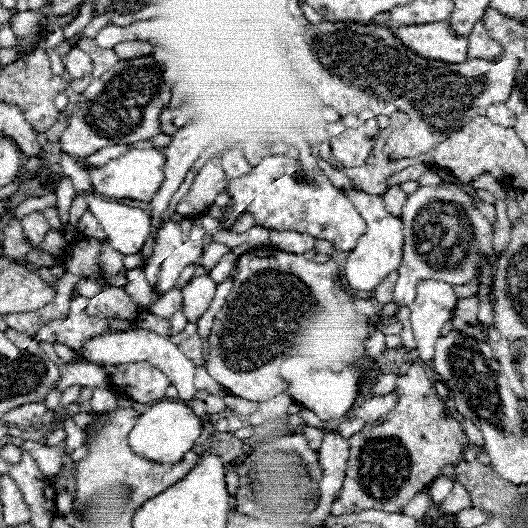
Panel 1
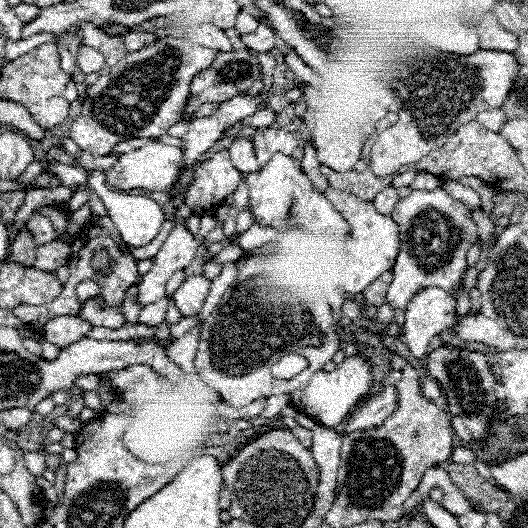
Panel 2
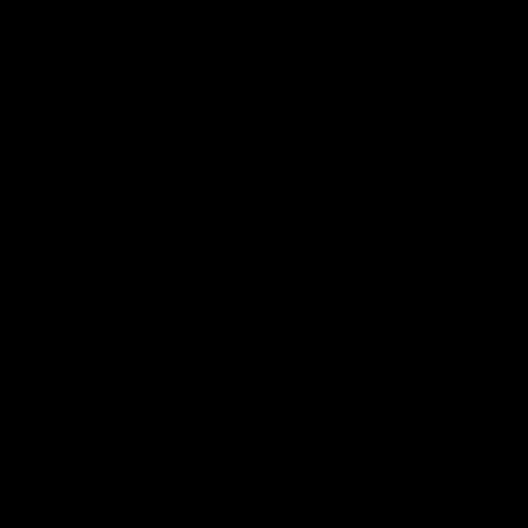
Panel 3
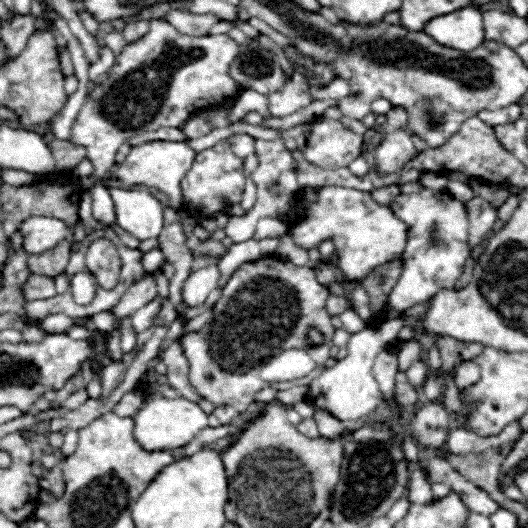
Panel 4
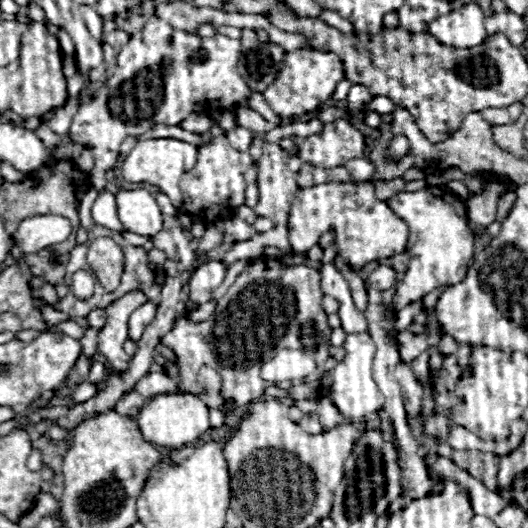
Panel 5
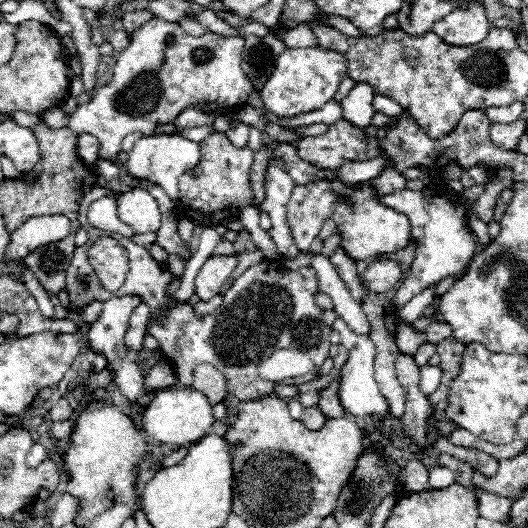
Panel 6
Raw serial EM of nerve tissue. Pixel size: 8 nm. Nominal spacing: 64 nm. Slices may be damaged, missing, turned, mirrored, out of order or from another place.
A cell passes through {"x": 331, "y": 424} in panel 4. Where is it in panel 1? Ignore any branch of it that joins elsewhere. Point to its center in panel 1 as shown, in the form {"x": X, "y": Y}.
{"x": 334, "y": 451}

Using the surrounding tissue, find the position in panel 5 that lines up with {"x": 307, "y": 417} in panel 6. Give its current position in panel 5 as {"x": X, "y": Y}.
{"x": 307, "y": 417}

